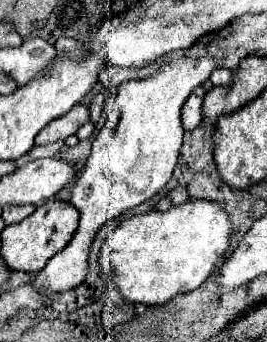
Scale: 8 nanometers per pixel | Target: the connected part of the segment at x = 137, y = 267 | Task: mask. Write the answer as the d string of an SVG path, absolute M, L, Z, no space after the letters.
M187 200L165 212L151 210L123 220L105 239L101 266L109 272L111 288L117 288L127 302L163 304L177 294L199 288L211 276L229 248L231 234L233 224L221 204Z

